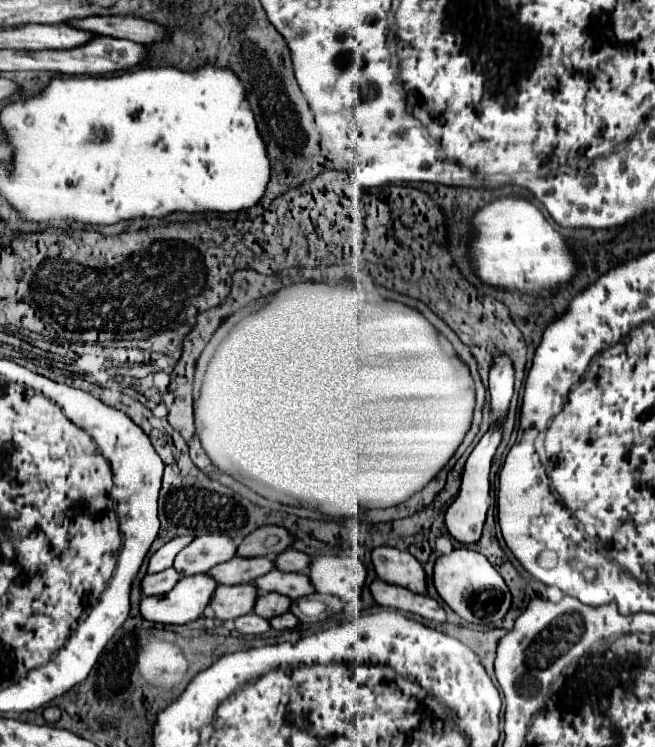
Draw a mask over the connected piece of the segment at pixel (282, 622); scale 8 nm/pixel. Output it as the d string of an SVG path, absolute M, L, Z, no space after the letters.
M287 612L287 614L281 614L277 618L271 618L271 626L275 630L291 630L291 628L297 628L299 626L299 618L295 614Z

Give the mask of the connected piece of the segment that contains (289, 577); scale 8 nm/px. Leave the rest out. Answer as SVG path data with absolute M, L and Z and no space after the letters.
M273 570L265 576L261 576L257 580L257 588L261 588L261 592L281 592L289 598L301 598L307 594L313 594L315 588L309 580L307 574L297 574L297 572L281 572L281 570Z

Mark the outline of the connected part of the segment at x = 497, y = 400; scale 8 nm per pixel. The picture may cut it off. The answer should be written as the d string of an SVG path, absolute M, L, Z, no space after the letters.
M495 356L489 372L489 394L491 394L491 424L503 424L507 418L507 408L513 396L513 364L509 364L509 356Z

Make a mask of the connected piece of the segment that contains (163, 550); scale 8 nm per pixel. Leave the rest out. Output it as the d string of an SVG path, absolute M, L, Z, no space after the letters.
M177 536L173 540L169 540L167 544L163 544L151 558L149 558L149 568L147 572L149 574L155 574L155 572L161 572L165 568L171 568L173 566L173 560L175 556L189 544L193 542L195 536Z

